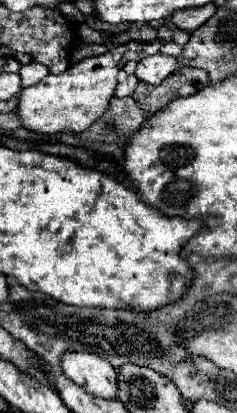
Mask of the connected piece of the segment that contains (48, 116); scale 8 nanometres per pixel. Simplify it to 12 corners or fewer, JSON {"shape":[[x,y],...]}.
{"shape":[[126,42],[22,88],[16,114],[40,134],[88,130],[128,60],[164,42]]}

